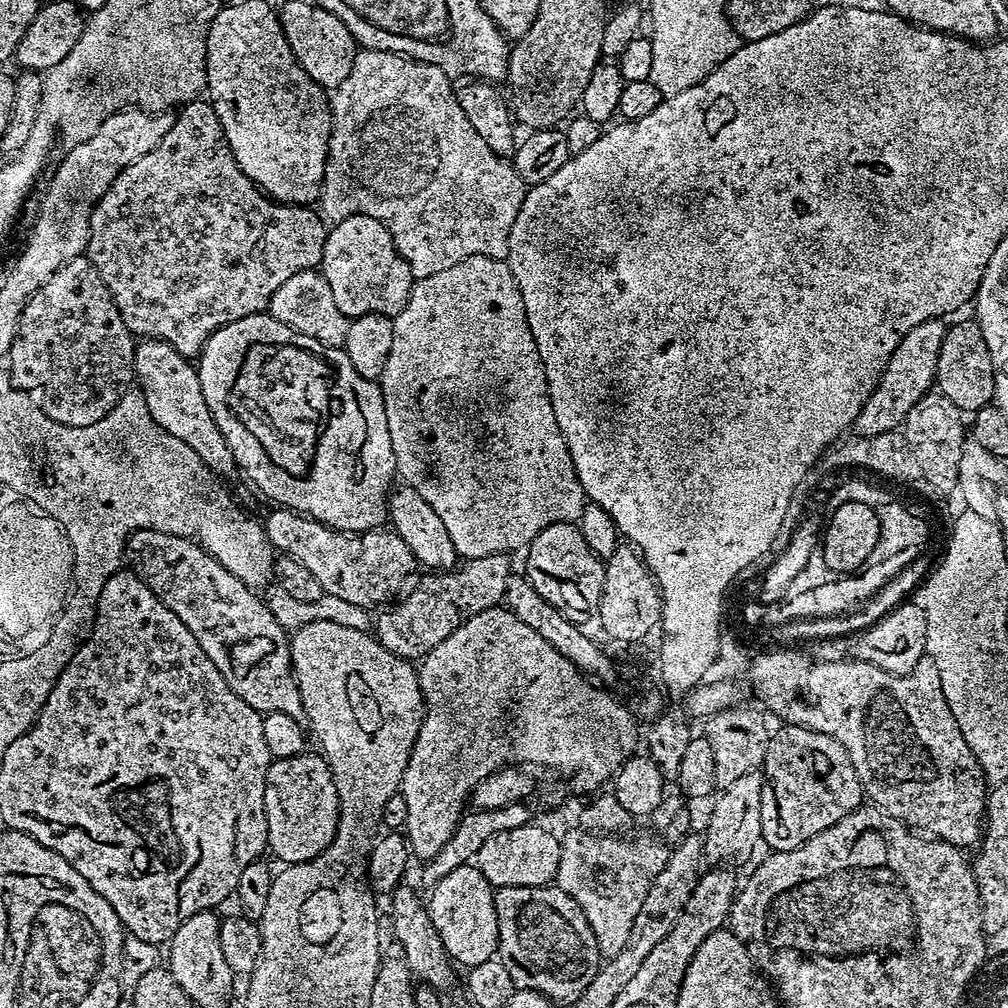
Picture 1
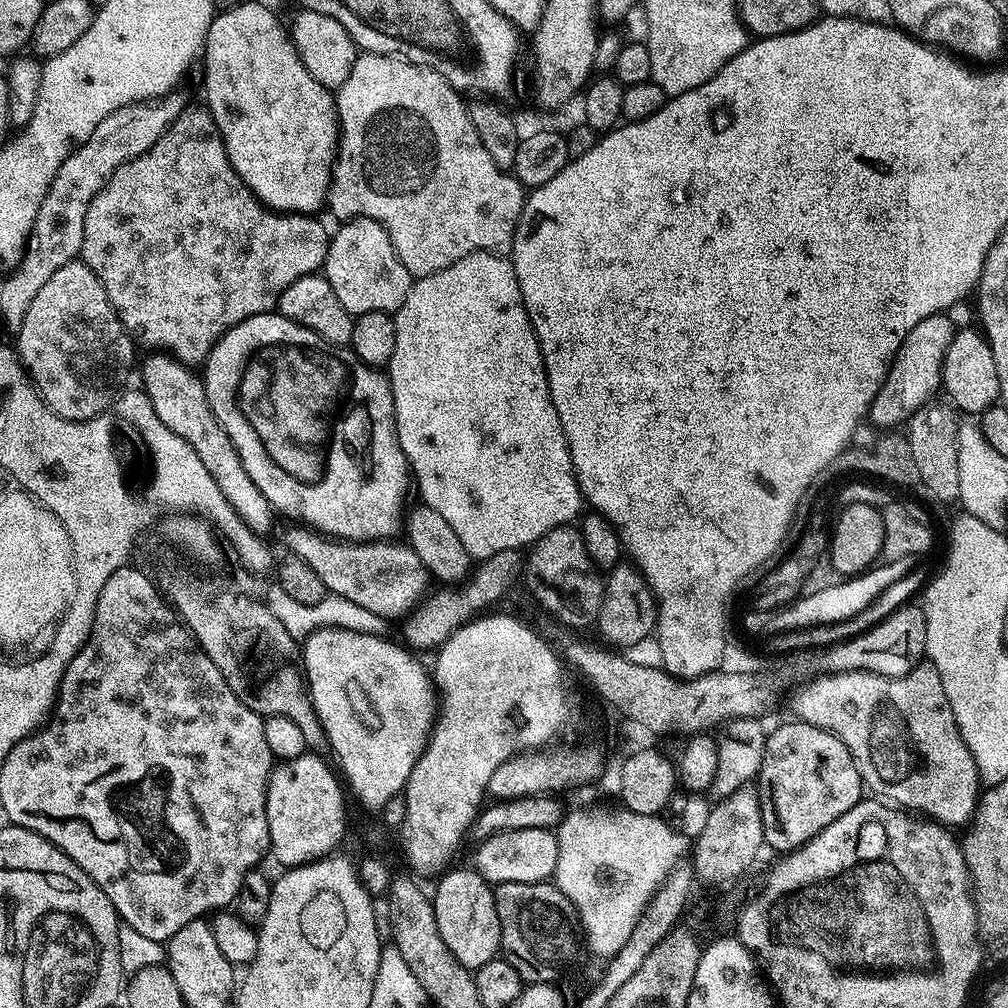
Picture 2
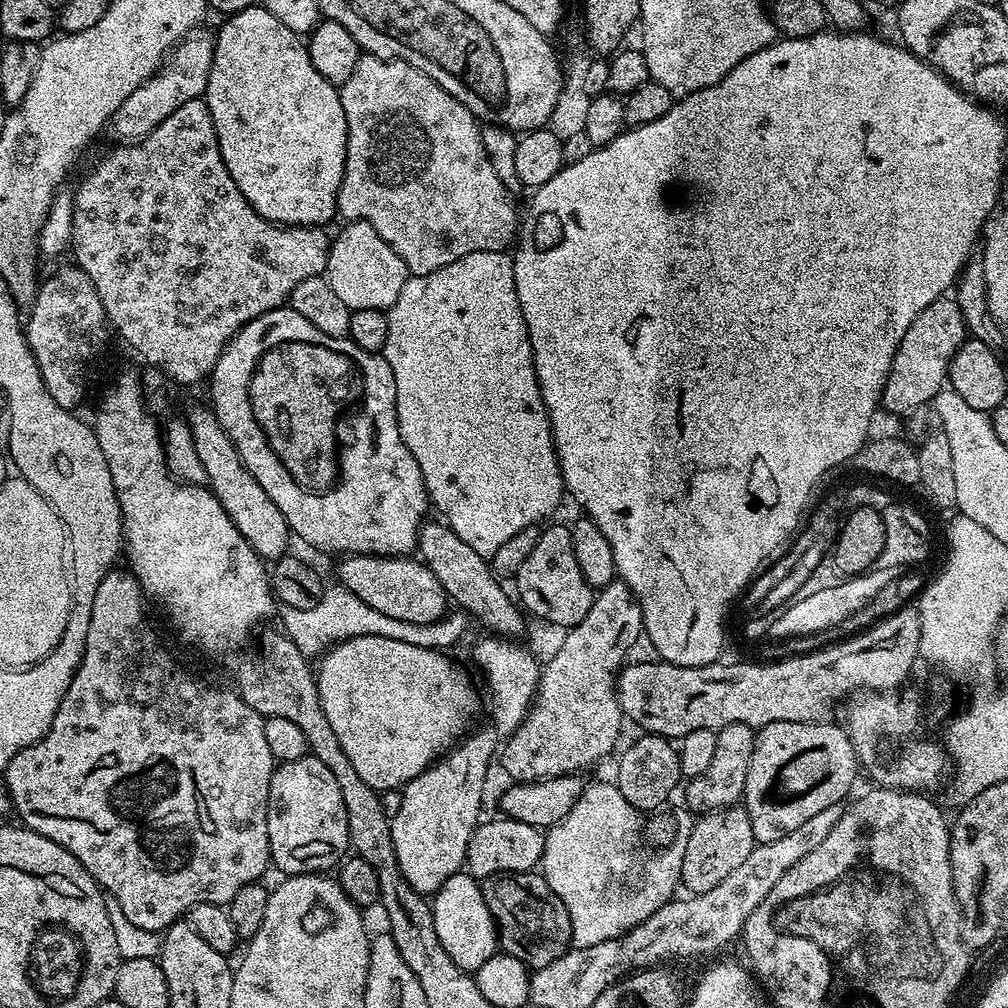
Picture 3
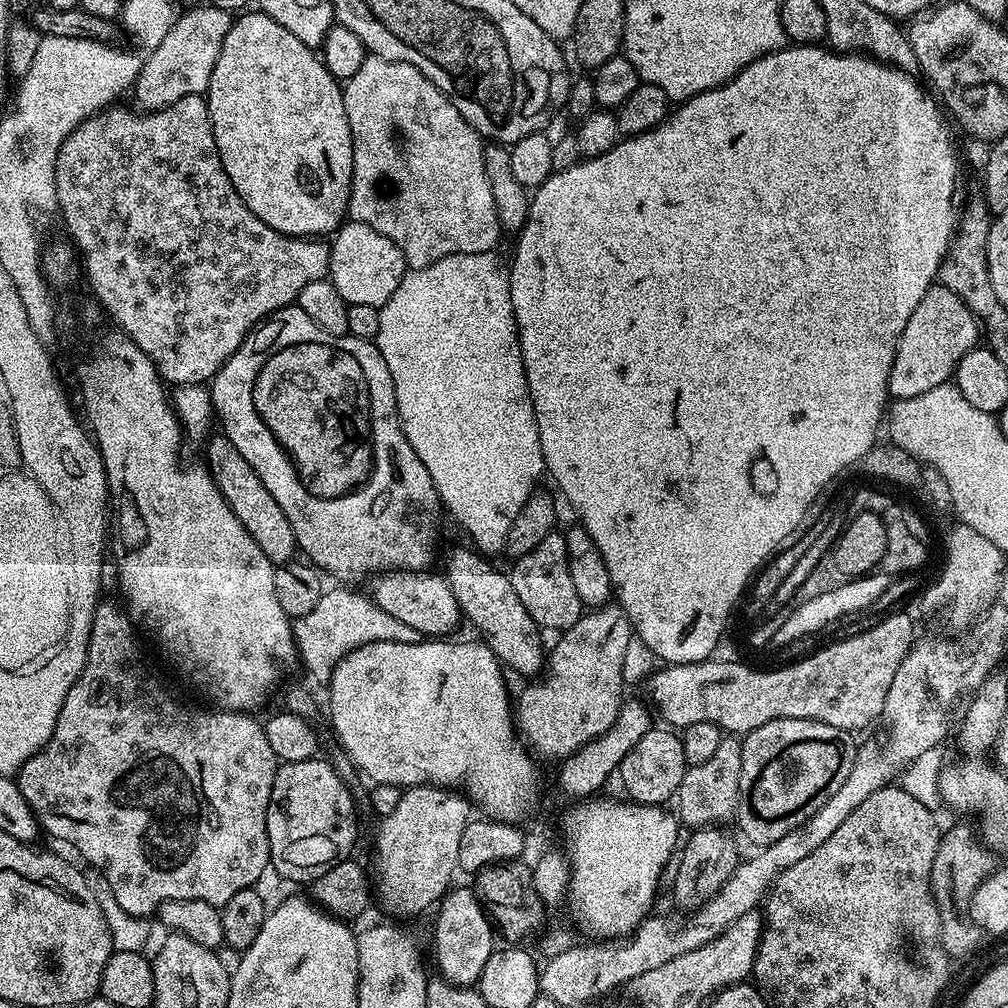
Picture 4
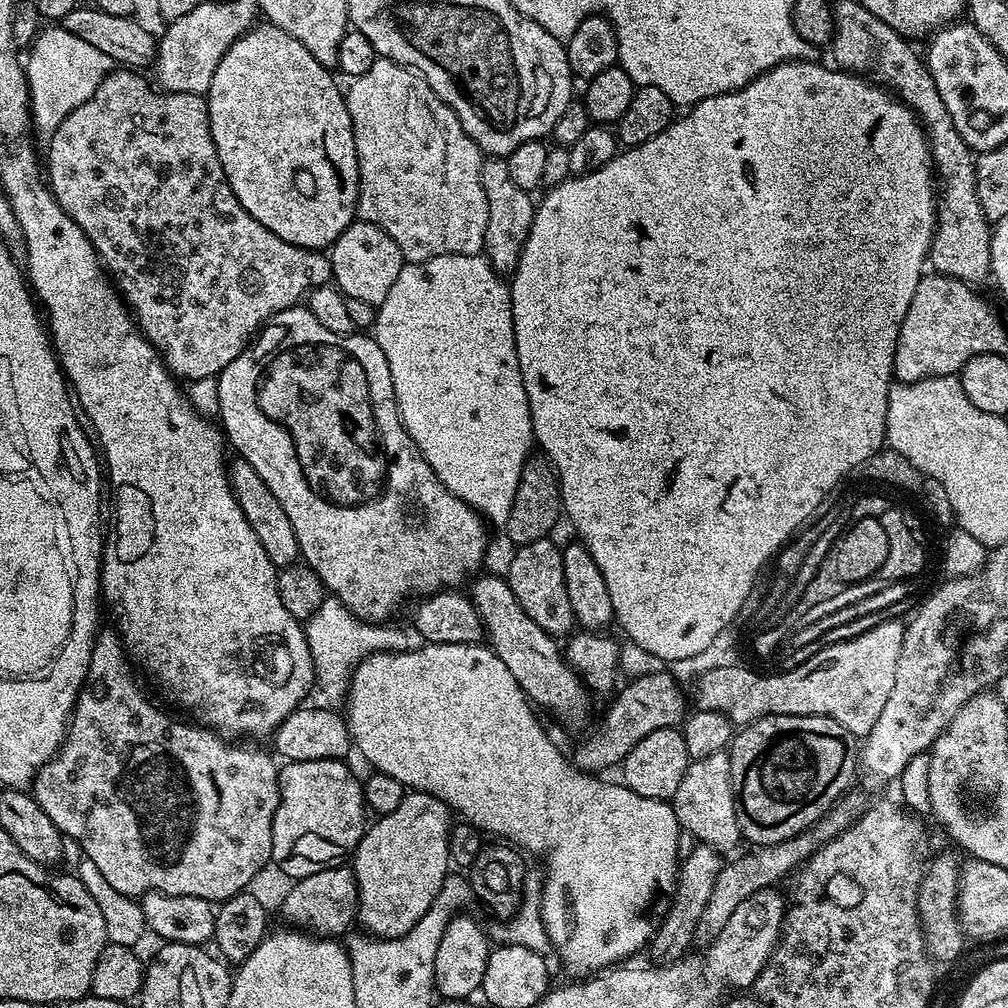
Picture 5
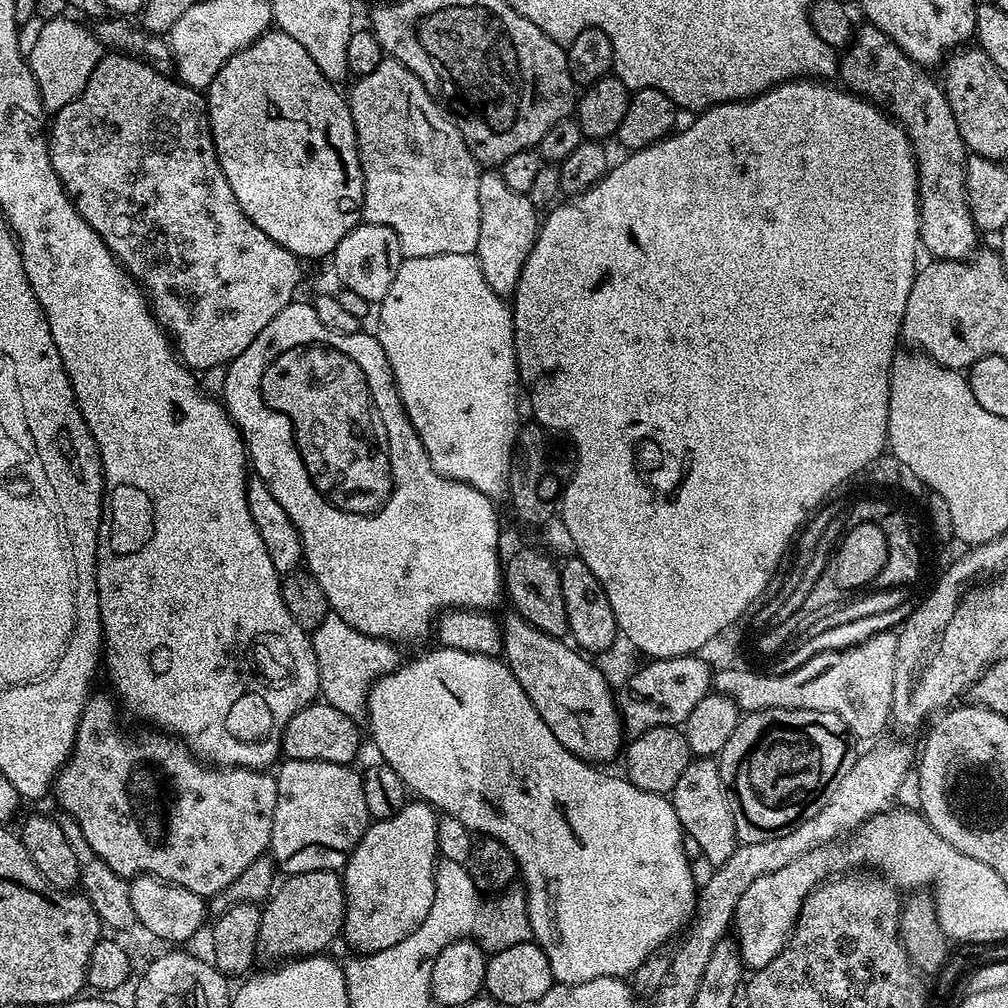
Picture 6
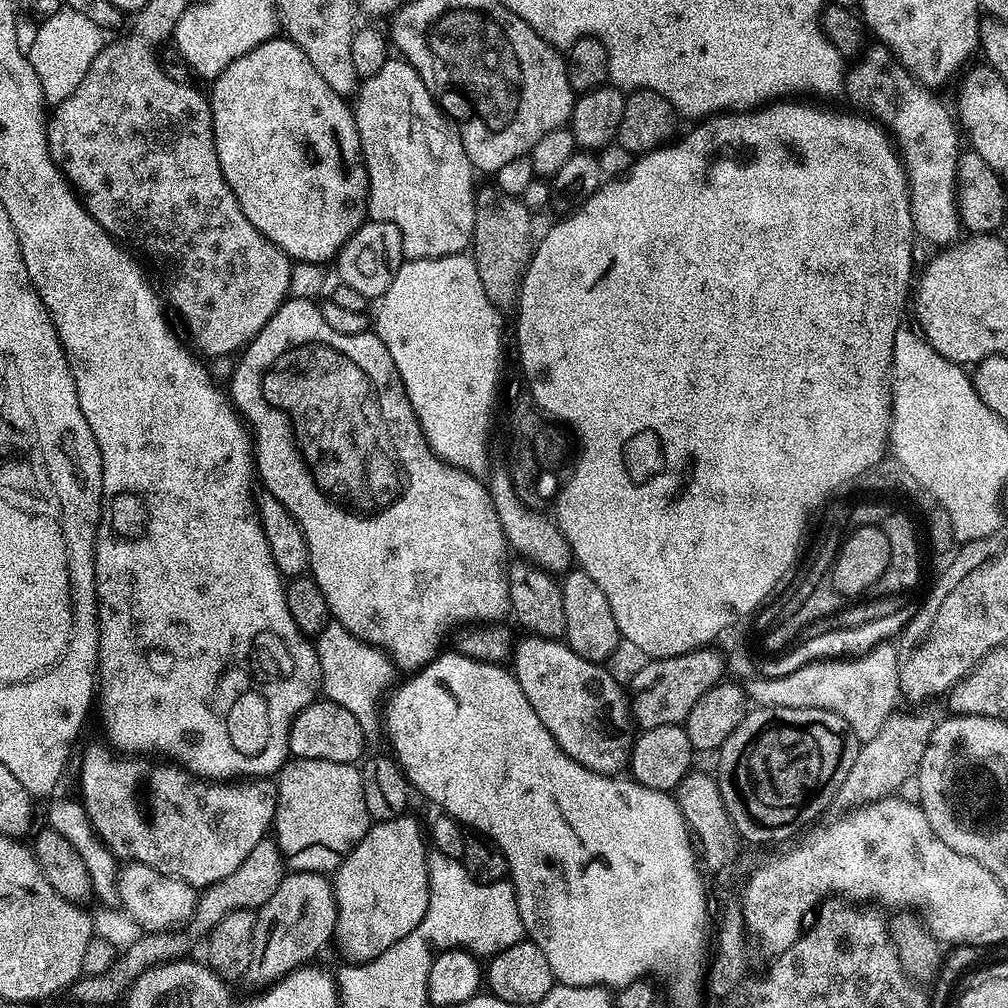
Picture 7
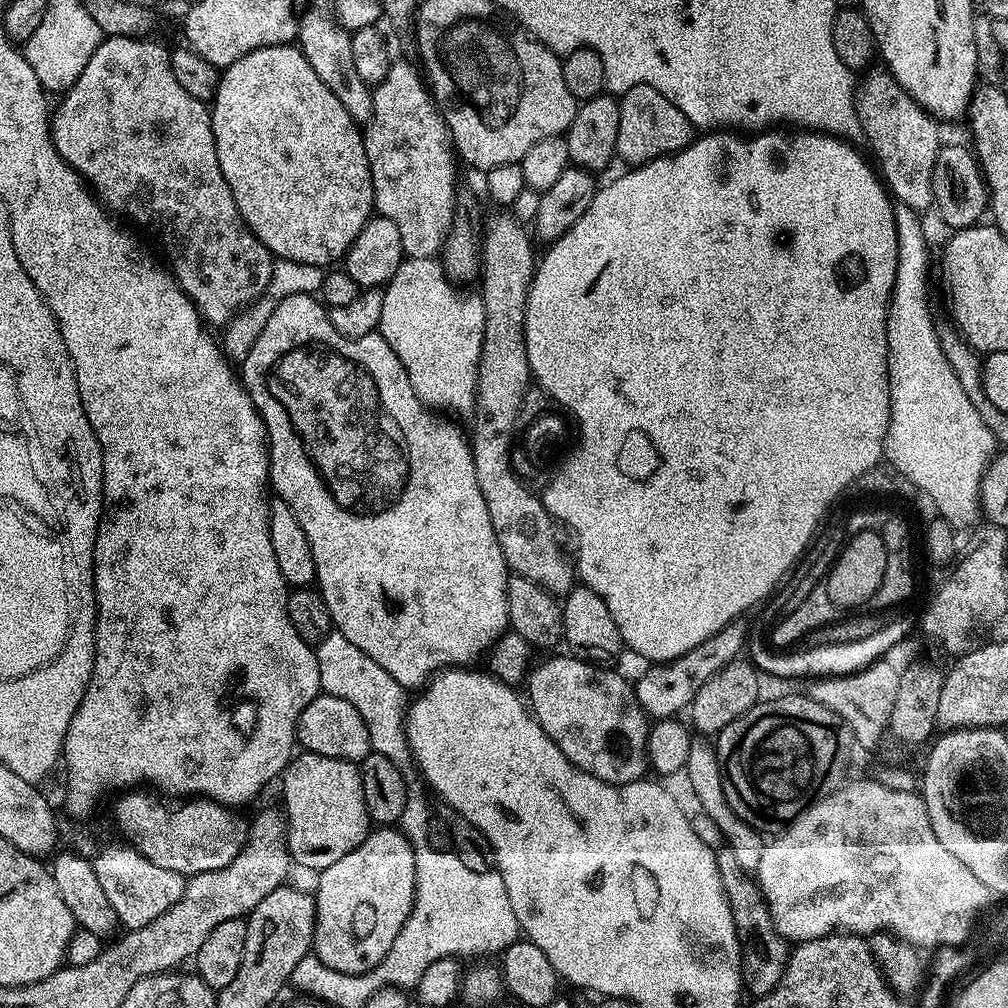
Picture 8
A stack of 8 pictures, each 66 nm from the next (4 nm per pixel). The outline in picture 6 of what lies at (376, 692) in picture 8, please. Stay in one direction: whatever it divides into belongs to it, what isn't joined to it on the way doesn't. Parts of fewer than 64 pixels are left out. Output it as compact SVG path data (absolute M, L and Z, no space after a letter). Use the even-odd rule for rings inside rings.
M335 614L326 617L322 626L311 633L311 638L314 658L318 658L320 696L351 720L363 721L368 714L368 691L380 677L387 676L401 663L397 645L378 636L362 634Z

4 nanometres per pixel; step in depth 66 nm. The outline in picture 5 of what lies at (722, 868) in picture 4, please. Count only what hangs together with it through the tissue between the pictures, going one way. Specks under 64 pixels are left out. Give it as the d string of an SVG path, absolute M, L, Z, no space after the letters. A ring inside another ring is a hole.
M697 843L696 849L685 855L679 861L678 871L676 873L676 887L670 896L670 903L667 905L666 911L663 913L662 919L655 925L650 947L647 949L648 956L653 965L663 966L672 964L675 960L683 960L688 948L694 944L696 940L696 926L699 918L702 916L706 902L710 899L710 892L714 888L715 879L722 867L721 853L716 852L710 846ZM685 859L685 860L684 860ZM672 900L672 905L671 904ZM661 923L661 924L660 924ZM652 948L652 949L651 949ZM688 948L688 949L687 949Z

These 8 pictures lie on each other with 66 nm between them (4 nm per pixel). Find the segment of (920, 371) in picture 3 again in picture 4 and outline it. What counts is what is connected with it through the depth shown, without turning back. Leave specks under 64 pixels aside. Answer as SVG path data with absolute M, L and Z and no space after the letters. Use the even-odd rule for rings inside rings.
M934 286L926 290L922 302L918 302L914 314L910 314L910 322L906 322L906 330L902 330L902 338L896 347L894 366L888 375L888 394L893 401L914 398L918 394L926 394L926 390L934 390L934 386L949 383L953 379L958 362L972 348L977 347L982 336L982 328L974 313L967 308L966 302L948 288Z

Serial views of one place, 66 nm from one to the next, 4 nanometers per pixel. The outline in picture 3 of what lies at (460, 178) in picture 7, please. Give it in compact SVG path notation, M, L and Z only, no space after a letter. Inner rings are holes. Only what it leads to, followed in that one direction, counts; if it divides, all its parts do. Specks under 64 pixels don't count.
M367 54L361 55L358 66L354 66L354 74L350 74L350 78L346 78L346 82L339 85L339 89L342 110L346 110L348 141L346 142L344 177L338 190L336 210L341 217L345 216L343 218L345 221L361 220L374 226L374 230L382 234L384 241L396 251L398 258L402 258L402 262L413 276L430 274L442 266L450 266L450 262L472 254L474 251L505 251L513 247L518 236L518 212L516 216L516 208L512 205L513 197L502 186L498 174L494 174L494 166L490 166L490 158L486 158L486 150L482 146L482 134L480 133L481 121L472 116L470 110L466 110L466 106L458 102L458 98L442 90L442 86L438 86L434 78L422 74L422 70L406 62L383 60Z

